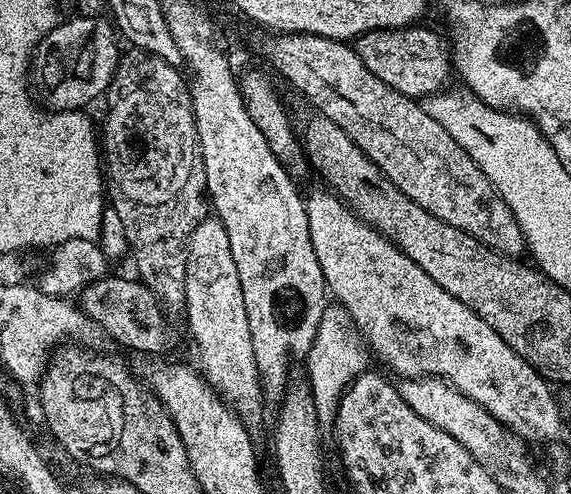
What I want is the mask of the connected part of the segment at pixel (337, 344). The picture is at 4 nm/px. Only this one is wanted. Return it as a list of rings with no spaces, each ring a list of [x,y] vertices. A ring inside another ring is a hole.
[[[328,303],[316,328],[311,350],[306,352],[303,360],[307,370],[307,383],[312,390],[312,400],[315,402],[317,425],[325,432],[332,431],[336,425],[338,402],[342,393],[353,383],[355,377],[361,375],[367,368],[363,348],[346,323],[348,324],[345,310],[336,303]]]

